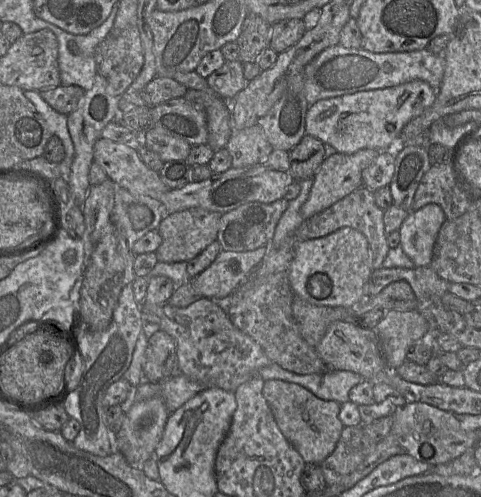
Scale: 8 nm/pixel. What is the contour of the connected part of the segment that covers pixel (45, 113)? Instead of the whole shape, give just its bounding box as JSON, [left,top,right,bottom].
[24,90,74,181]

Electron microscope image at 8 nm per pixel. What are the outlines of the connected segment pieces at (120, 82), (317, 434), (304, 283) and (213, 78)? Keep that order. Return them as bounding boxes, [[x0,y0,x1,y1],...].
[[95,26,144,97],[262,379,344,464],[287,227,374,307],[206,59,247,102]]

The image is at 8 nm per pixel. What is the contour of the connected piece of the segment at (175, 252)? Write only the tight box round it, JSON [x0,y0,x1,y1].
[156,207,221,263]

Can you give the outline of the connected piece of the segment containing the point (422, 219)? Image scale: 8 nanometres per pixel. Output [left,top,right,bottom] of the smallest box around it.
[400,203,446,267]

